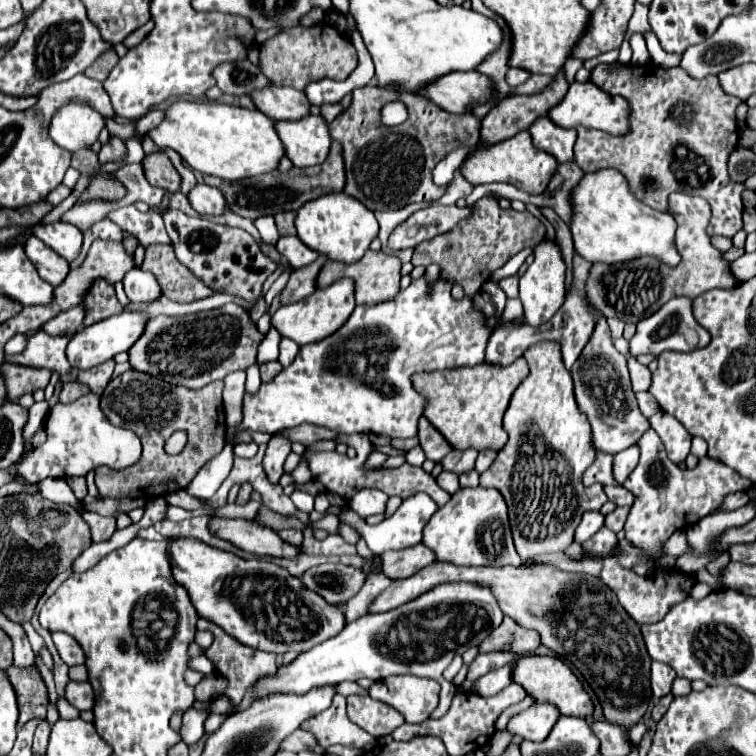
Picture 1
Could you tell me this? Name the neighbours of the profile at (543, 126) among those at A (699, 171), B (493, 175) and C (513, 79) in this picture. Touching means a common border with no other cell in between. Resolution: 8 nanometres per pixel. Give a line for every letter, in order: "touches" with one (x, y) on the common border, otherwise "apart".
A: touches (574, 144)
B: touches (542, 149)
C: apart

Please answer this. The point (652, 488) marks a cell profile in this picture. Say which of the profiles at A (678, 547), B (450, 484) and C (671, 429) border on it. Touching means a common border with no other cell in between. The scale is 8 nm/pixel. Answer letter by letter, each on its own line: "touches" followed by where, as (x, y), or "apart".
A: touches (670, 537)
B: apart
C: touches (664, 446)

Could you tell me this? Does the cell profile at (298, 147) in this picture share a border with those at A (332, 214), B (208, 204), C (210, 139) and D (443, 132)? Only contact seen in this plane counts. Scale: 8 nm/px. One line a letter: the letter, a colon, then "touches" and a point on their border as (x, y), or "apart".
A: apart
B: apart
C: touches (280, 139)
D: touches (329, 132)

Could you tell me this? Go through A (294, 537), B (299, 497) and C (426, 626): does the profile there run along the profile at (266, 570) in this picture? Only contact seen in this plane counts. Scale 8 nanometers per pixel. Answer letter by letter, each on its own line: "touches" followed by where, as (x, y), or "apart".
A: apart
B: apart
C: touches (323, 640)

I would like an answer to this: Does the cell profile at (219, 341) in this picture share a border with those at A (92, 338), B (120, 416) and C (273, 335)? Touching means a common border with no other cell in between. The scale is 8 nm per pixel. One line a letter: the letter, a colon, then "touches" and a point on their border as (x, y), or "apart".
A: touches (139, 336)
B: touches (174, 384)
C: touches (257, 348)

